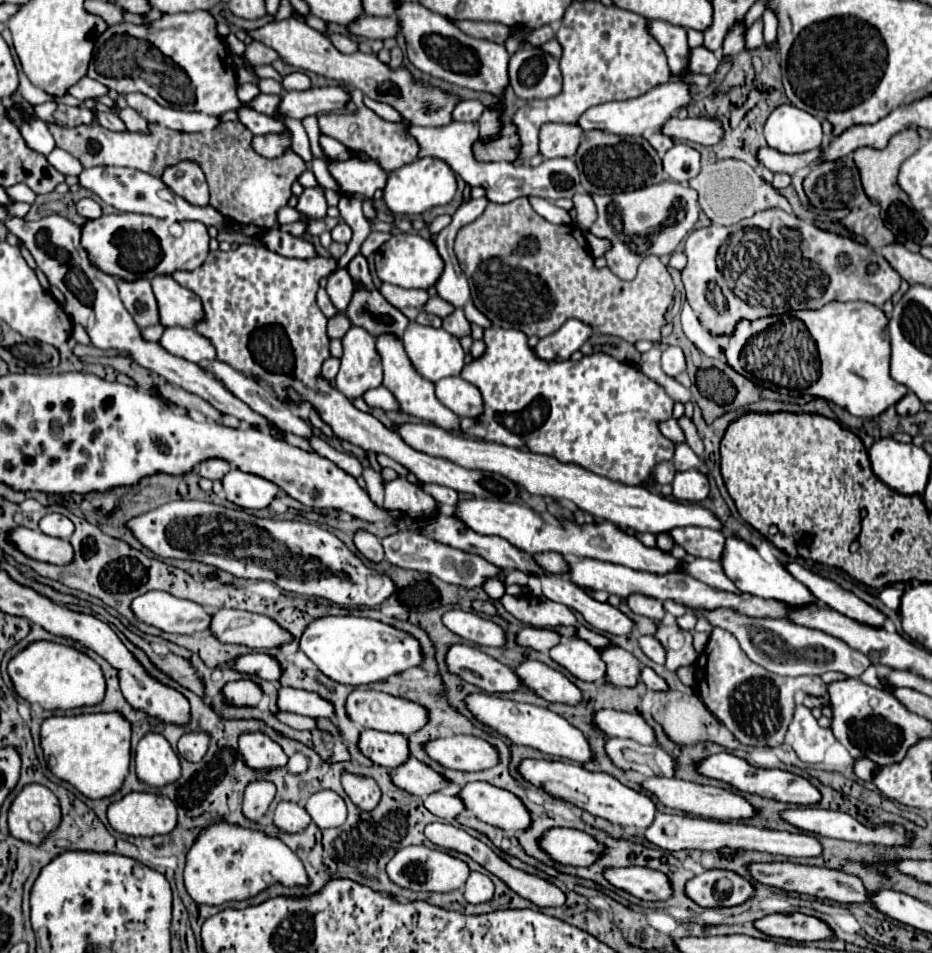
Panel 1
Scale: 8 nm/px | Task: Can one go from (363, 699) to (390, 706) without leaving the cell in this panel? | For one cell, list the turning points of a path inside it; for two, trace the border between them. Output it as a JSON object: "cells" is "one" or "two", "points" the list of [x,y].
{"cells":"one","points":[[377,697]]}

